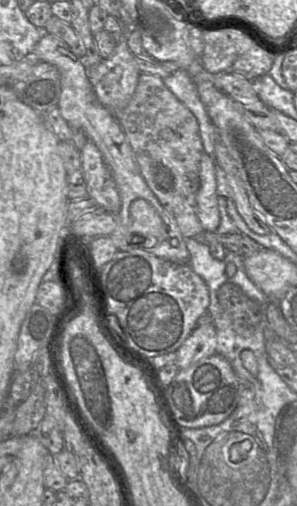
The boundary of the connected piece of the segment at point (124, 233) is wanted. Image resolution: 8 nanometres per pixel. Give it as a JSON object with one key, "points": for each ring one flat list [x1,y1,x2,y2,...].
{"points":[[49,33,39,40,34,47,33,53,41,61,49,62,60,69,63,76,62,91,57,105,60,113,75,131,76,129,82,130,97,146,110,169,121,198,121,208,117,213,118,226,109,236,118,251,141,250,171,262,188,264,190,254,186,246,186,239,181,234,174,216,159,202,141,175,135,153,126,138,117,116,98,101,88,77,88,67,83,63,82,58,72,53,66,42]]}

